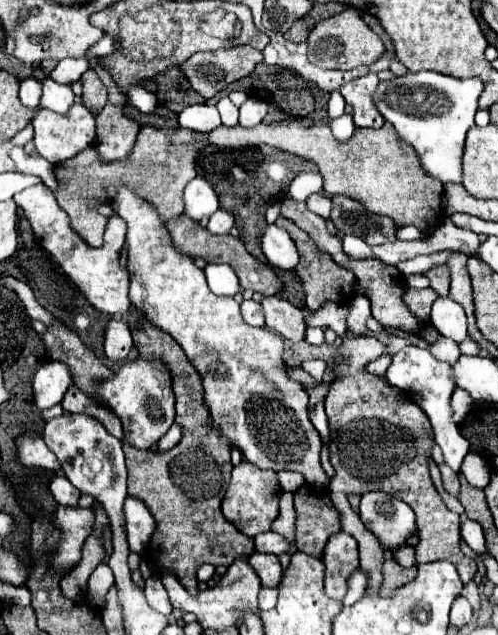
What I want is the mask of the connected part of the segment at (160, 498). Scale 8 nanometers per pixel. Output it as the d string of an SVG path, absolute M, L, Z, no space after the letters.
M134 307L130 309L128 325L130 325L138 355L142 359L158 359L170 371L172 387L174 387L174 395L176 395L176 415L178 415L178 423L184 427L184 435L182 435L180 443L166 453L136 451L134 447L124 445L126 467L128 467L128 495L142 499L156 519L156 531L154 531L146 551L142 553L142 557L152 561L154 569L170 569L178 577L178 581L188 589L188 593L196 595L198 593L196 571L200 565L210 563L210 565L228 567L236 559L244 559L244 557L248 559L248 555L254 553L254 541L248 535L242 535L220 511L220 503L222 503L222 497L228 489L230 473L234 467L230 463L230 445L228 445L228 439L222 439L220 431L208 427L210 413L206 411L206 403L202 399L202 379L200 379L198 371L194 369L194 365L186 359L182 347L170 335L166 335L162 329L154 327L146 317L142 317L142 311L138 311Z

